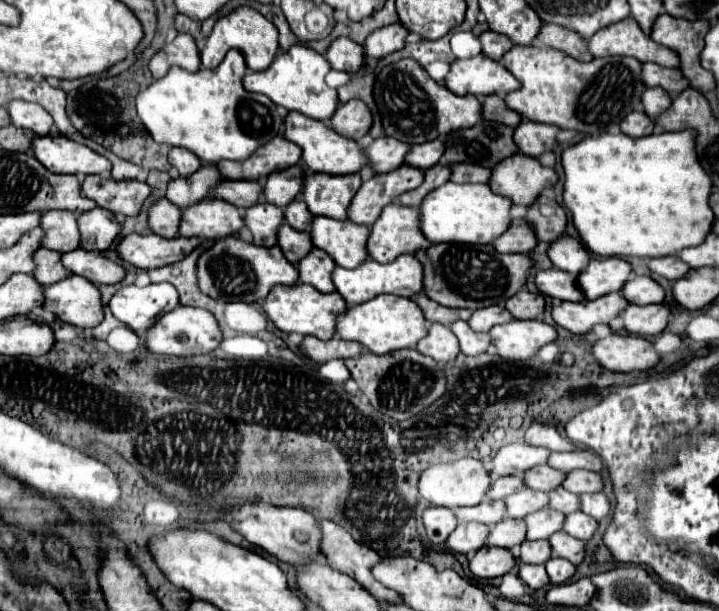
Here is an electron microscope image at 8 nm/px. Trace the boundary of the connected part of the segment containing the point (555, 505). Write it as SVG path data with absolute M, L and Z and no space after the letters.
M558 487L548 493L550 495L550 507L556 511L562 511L564 515L570 515L570 511L580 511L580 499L572 495L570 491L564 491L564 487Z

